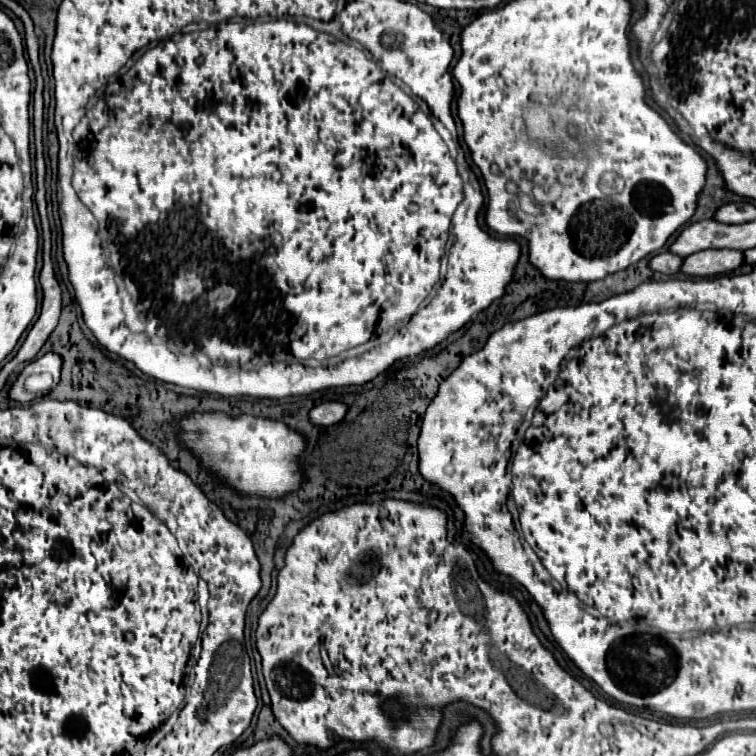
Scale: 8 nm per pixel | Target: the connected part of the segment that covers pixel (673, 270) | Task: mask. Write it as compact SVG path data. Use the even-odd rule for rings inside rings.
M664 252L664 254L654 256L654 258L650 260L650 266L652 266L652 270L656 270L656 272L662 272L662 274L670 274L670 276L672 276L672 274L678 274L678 272L680 272L682 260L684 260L684 258L676 256L676 254L672 254L672 252Z

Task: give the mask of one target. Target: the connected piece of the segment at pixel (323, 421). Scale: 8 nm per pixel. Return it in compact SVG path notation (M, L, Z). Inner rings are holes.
M332 400L332 402L324 402L324 404L316 406L310 412L310 420L314 424L320 424L320 426L332 426L332 424L340 422L346 412L348 412L348 406L346 404Z

